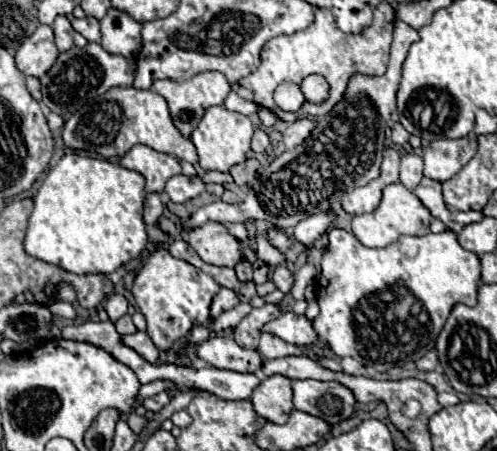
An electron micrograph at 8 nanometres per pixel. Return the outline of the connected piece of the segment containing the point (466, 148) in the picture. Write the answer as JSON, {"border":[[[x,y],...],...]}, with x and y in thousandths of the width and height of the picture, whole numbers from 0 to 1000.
{"border":[[[944,299],[932,308],[883,308],[871,313],[855,335],[855,392],[875,401],[907,397],[952,344],[960,339],[960,304]]]}

